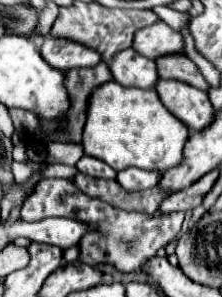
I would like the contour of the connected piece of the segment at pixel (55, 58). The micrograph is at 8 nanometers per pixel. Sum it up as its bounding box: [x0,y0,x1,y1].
[41,37,101,71]

